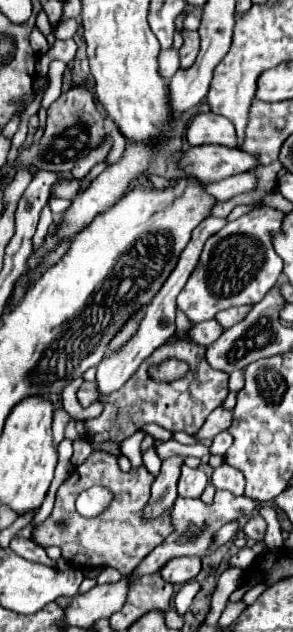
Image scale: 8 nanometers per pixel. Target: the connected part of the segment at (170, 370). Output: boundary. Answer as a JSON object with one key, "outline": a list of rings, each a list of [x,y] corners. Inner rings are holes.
{"outline":[[[169,359],[165,361],[163,365],[159,367],[151,367],[151,373],[157,381],[173,381],[177,377],[181,377],[183,373],[187,373],[187,363],[181,363],[181,361],[175,361],[175,359]]]}

